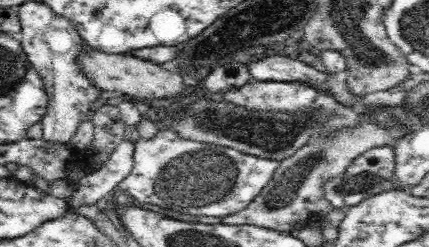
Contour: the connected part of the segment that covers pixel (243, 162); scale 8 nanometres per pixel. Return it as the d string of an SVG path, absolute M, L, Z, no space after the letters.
M170 127L159 128L152 138L140 138L134 141L134 146L132 170L118 185L117 192L125 192L141 203L152 203L163 209L172 209L191 215L225 217L240 212L261 193L265 184L271 181L280 162L245 154L231 147L179 137L179 134Z

